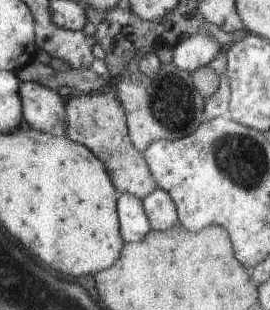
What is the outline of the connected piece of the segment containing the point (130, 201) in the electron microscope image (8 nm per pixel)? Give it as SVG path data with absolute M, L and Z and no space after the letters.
M118 193L117 214L124 243L142 241L151 230L142 200L130 193Z

